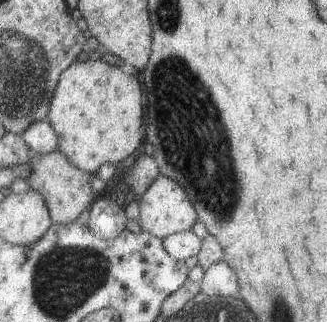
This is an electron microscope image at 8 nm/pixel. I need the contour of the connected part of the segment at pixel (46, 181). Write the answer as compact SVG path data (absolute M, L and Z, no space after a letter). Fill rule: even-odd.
M50 151L50 153L44 153L44 155L33 153L33 157L30 157L30 161L27 163L30 163L32 171L26 177L26 181L31 189L44 196L53 224L62 223L62 225L66 225L66 223L76 221L78 215L86 207L89 207L97 196L91 185L92 174L72 165L61 151Z

